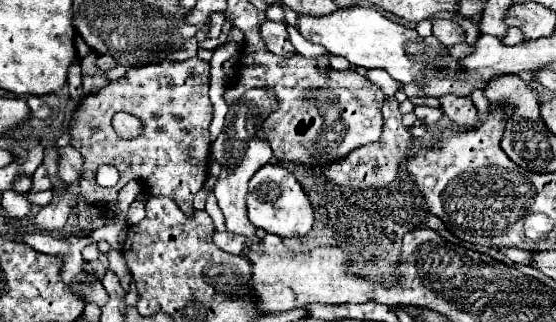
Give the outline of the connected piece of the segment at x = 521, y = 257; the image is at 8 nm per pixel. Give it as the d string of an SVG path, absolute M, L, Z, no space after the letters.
M505 248L503 250L513 262L517 262L517 264L531 264L533 262L533 252L527 252L527 250L515 250L515 248Z

